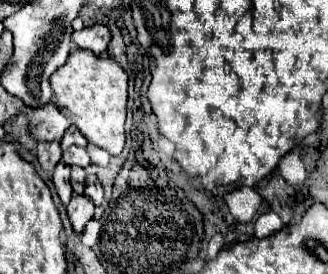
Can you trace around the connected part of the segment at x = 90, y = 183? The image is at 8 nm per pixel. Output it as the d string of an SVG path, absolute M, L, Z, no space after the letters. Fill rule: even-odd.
M90 173L90 175L86 177L86 189L84 189L84 195L88 195L88 197L94 201L94 205L100 207L104 191L102 191L102 185L100 185L100 181L98 181L98 177L96 177L94 173Z

